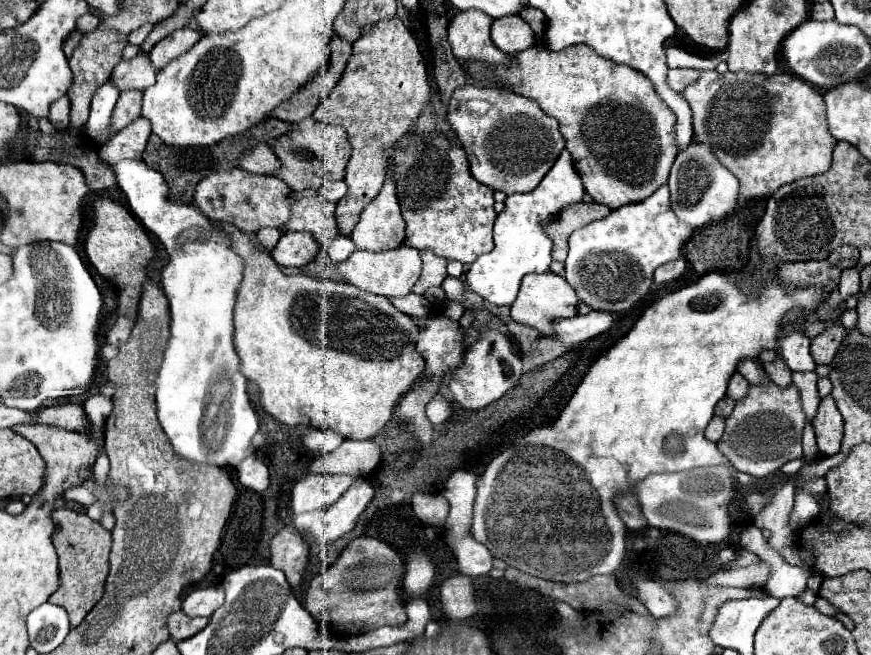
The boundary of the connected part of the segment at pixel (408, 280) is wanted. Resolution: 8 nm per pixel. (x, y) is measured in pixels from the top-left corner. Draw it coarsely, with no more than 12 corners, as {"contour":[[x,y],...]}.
{"contour":[[355,249],[337,269],[363,291],[403,297],[419,279],[417,249]]}

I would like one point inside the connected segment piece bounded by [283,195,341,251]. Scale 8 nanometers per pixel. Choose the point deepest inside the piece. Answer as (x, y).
(316, 215)

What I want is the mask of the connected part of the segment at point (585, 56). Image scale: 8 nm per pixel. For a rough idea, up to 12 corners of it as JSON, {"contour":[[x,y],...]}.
{"contour":[[585,45],[465,61],[559,121],[593,201],[667,183],[675,115]]}

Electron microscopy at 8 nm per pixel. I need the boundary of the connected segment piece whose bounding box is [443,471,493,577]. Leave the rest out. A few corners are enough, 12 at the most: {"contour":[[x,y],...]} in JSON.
{"contour":[[455,471],[443,491],[451,503],[445,541],[459,573],[485,575],[489,549],[471,535],[473,473]]}

